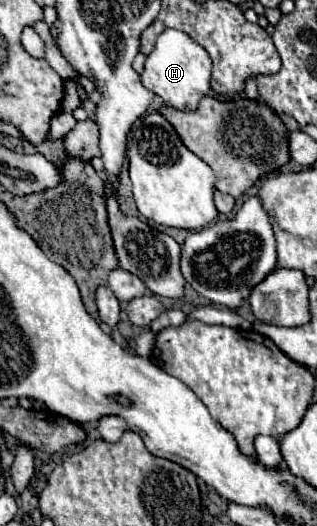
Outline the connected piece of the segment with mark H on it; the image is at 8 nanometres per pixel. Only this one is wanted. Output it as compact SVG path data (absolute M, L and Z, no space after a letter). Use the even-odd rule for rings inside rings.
M166 29L158 41L154 51L146 59L146 67L142 73L142 85L158 95L166 105L180 111L194 111L204 95L210 95L210 75L212 61L202 45L192 41L186 33L176 29Z

